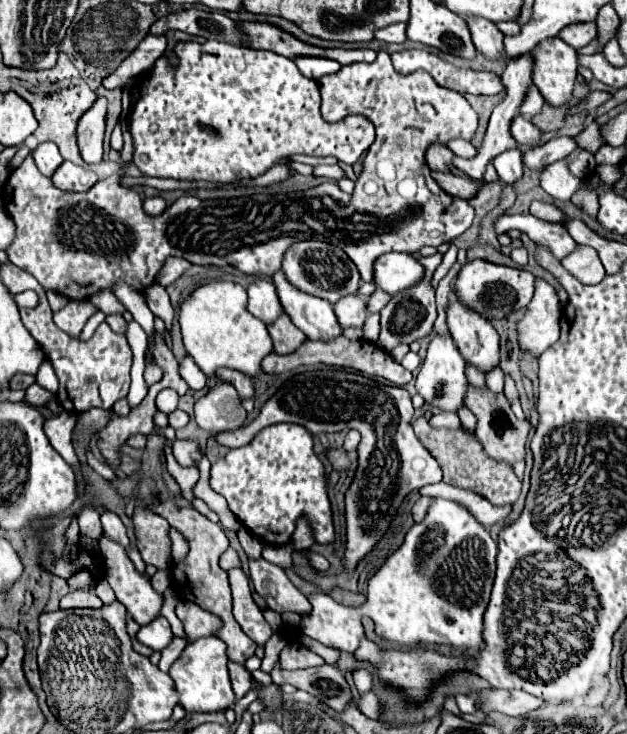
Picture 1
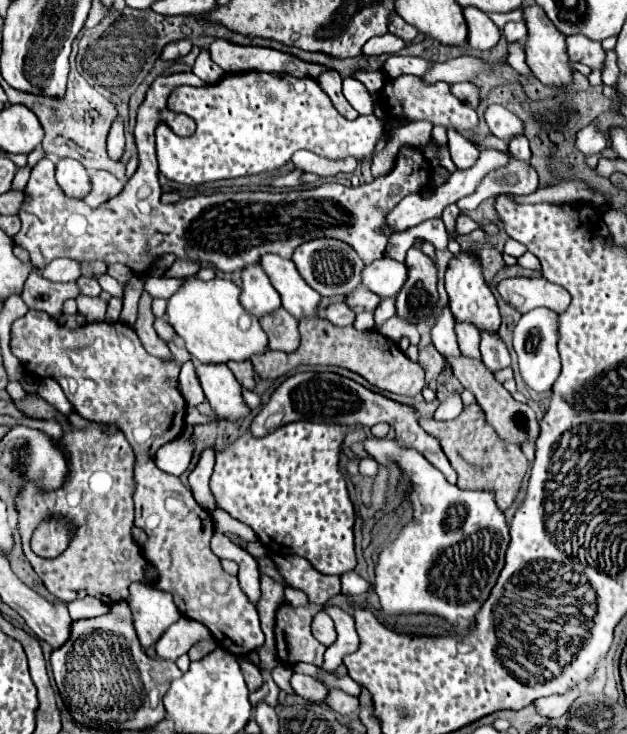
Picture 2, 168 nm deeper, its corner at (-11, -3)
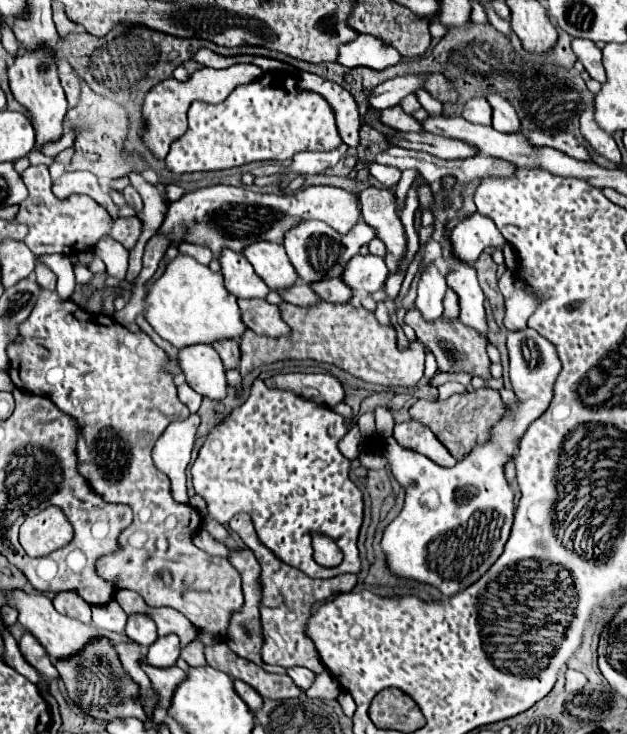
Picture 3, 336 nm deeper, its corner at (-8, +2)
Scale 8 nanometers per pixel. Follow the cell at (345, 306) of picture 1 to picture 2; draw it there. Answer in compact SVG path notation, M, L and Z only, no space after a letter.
M332 302L326 306L326 320L330 320L332 324L338 324L338 326L352 324L354 316L356 314L344 302Z

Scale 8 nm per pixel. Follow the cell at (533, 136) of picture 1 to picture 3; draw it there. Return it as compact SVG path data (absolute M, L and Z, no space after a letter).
M483 97L469 99L467 105L465 105L465 109L463 109L463 117L469 119L471 123L477 123L477 125L491 125L493 107Z

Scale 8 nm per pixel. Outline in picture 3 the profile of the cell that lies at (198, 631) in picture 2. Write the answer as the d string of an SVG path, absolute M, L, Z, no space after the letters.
M165 635L165 637L159 637L151 647L149 647L149 653L147 653L147 663L153 665L153 667L171 667L175 665L177 657L179 657L179 637L177 635Z

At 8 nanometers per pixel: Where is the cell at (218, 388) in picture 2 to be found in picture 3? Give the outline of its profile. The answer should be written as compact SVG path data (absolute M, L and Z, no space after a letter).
M193 345L179 351L181 369L187 383L213 401L223 401L227 397L225 367L217 351L209 345Z

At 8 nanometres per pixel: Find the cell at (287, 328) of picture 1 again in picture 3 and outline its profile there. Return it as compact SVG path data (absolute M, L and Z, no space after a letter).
M247 299L239 301L245 325L257 335L265 337L287 337L291 335L291 327L283 321L279 305L273 305L265 299Z

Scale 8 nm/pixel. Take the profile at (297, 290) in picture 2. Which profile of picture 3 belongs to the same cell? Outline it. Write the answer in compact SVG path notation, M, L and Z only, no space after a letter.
M257 241L249 245L243 255L253 265L255 273L273 289L283 291L293 287L299 281L299 275L295 273L295 267L291 265L283 245L271 243L271 241Z

